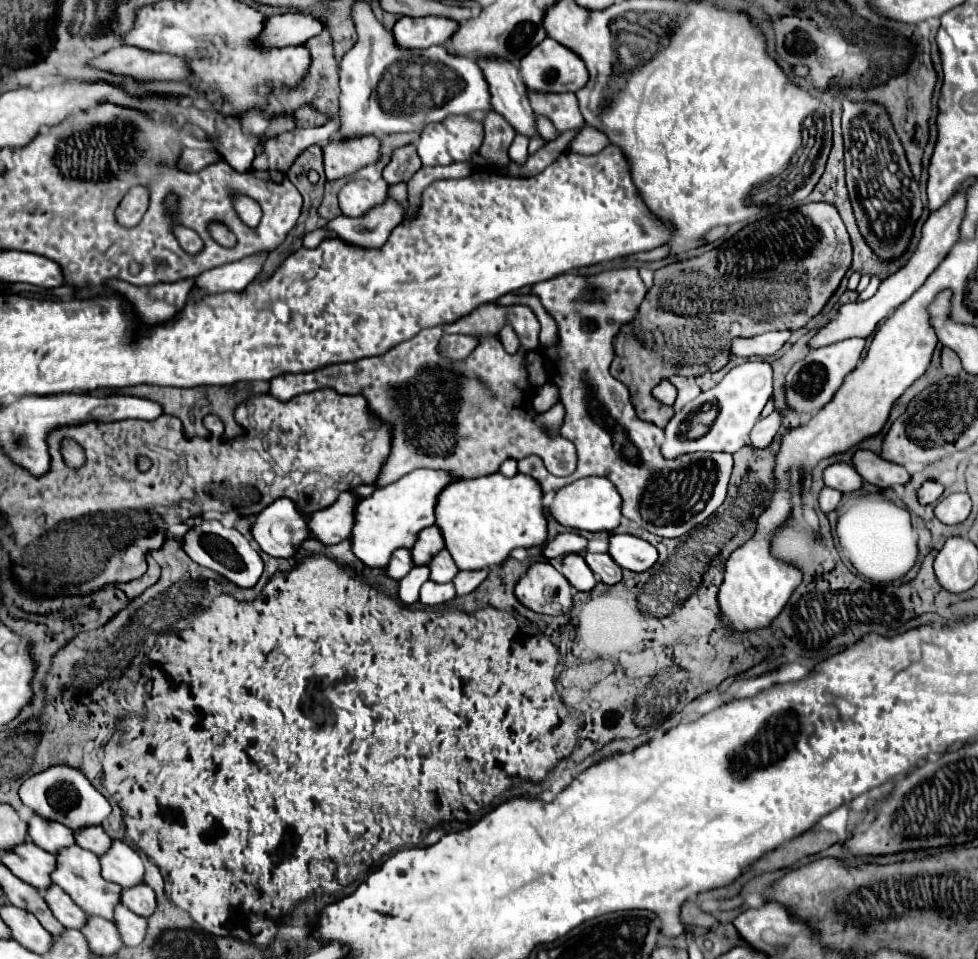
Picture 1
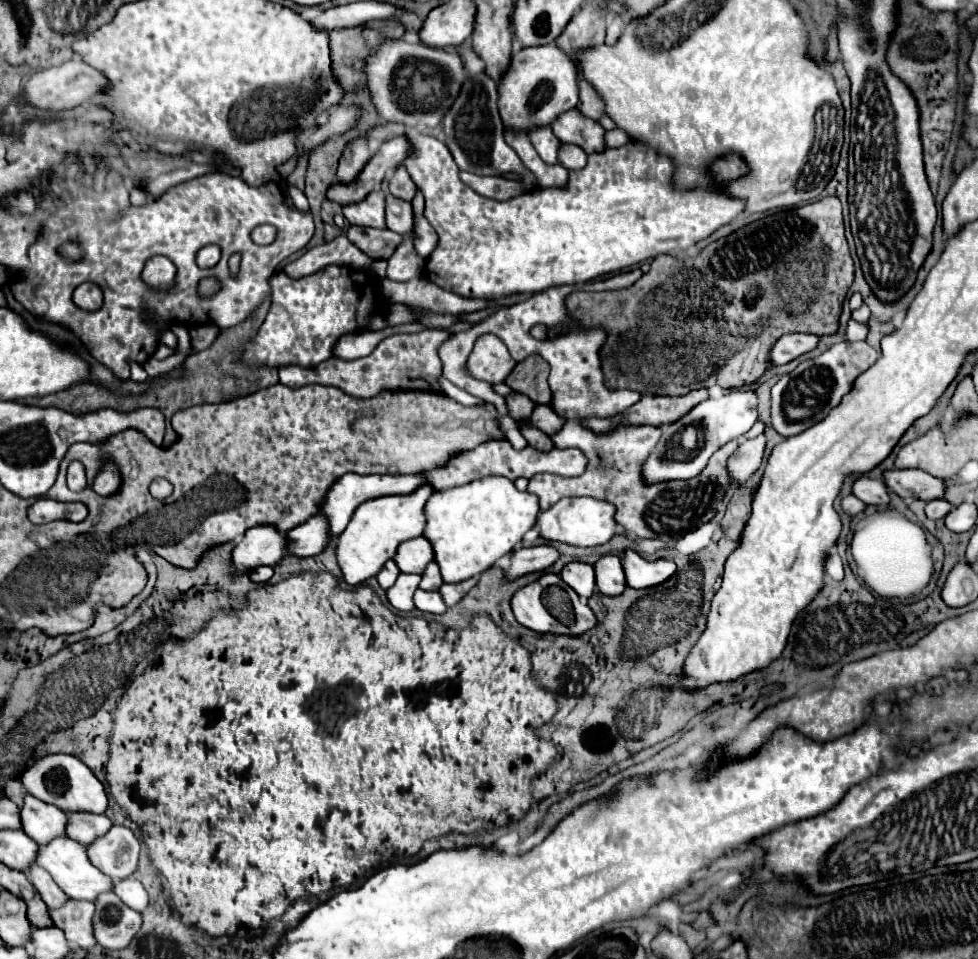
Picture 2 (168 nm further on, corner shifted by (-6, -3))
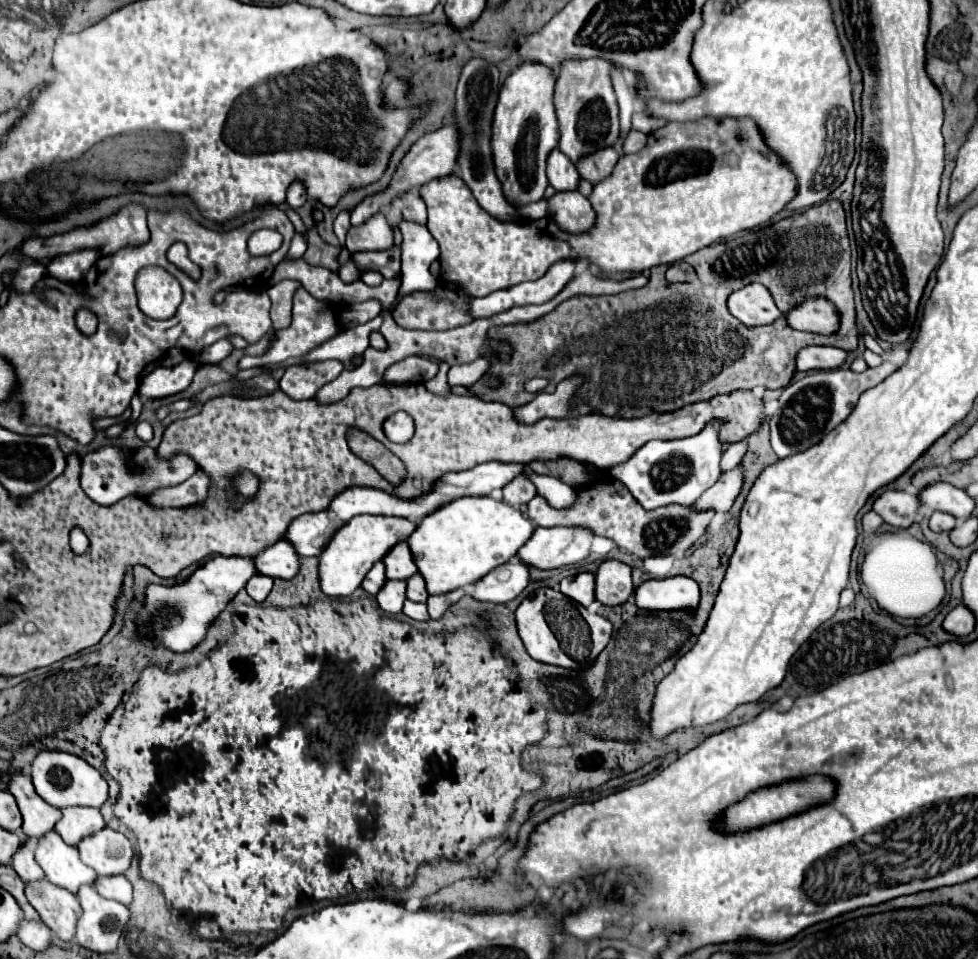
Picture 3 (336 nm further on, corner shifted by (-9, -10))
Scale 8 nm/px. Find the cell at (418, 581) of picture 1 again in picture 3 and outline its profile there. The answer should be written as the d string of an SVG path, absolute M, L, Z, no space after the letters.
M388 581L376 595L376 601L390 615L402 613L406 601L406 581Z

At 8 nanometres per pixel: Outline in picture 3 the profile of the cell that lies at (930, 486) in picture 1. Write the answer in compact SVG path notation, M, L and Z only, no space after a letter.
M936 511L930 517L930 529L936 531L936 533L938 531L950 531L950 529L954 529L954 525L956 525L956 519L952 515L948 515L948 513Z

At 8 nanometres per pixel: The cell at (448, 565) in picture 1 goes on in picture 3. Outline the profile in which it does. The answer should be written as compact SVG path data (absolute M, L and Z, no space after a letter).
M416 573L416 575L412 575L412 579L408 579L406 583L408 583L406 595L410 597L410 601L426 603L426 599L428 599L428 591L426 591L426 583L424 583L422 575L420 575L420 573Z

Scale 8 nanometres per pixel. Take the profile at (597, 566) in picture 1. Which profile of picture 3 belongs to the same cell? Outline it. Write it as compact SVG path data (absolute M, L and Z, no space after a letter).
M616 559L604 561L596 573L596 599L602 605L610 607L626 603L634 591L630 573L632 573L630 565L622 561Z

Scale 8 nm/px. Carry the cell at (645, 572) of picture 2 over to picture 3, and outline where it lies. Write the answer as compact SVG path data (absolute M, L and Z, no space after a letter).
M686 575L648 579L642 581L636 591L636 605L640 609L696 609L700 599L698 583Z

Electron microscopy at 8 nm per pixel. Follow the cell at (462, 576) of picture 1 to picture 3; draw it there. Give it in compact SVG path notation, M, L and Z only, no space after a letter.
M432 595L432 597L428 597L426 603L428 603L430 617L440 619L448 611L448 607L452 605L452 599L448 595Z

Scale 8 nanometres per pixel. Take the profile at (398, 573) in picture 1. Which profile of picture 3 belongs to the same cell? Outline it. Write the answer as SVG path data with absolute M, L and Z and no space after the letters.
M380 561L380 563L374 563L374 567L372 567L372 571L366 575L362 587L364 587L370 595L376 595L376 593L384 587L384 583L386 583L386 571L384 571L384 563Z

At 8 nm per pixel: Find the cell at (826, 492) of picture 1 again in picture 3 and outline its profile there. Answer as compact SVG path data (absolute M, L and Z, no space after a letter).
M868 511L868 513L862 517L862 529L864 529L864 533L874 533L874 531L878 531L882 523L884 523L884 521L882 521L880 515L876 515L874 511Z

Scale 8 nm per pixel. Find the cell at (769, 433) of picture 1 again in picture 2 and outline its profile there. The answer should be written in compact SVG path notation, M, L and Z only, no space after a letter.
M763 434L753 440L743 440L727 464L731 482L743 484L761 466L763 452L765 452L765 436Z

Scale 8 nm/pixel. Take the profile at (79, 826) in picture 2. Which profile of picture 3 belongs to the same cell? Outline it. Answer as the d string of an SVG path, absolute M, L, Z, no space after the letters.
M68 807L68 809L62 809L62 819L60 823L56 823L54 829L68 845L78 845L80 839L90 837L104 827L106 823L100 811L86 809L86 807Z

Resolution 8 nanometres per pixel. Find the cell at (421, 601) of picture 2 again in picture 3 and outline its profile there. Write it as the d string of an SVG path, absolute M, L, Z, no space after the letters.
M416 601L404 603L404 615L408 615L410 619L416 619L416 621L428 621L430 619L426 603L416 603Z

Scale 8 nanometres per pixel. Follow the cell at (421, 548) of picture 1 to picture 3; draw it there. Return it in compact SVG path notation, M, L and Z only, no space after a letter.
M398 543L386 557L386 575L388 579L410 579L412 575L418 573L418 567L414 563L412 551L408 543Z

